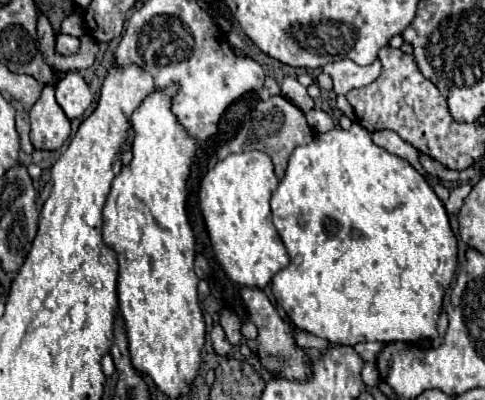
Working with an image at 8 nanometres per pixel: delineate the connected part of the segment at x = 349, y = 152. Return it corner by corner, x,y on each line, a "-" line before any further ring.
352,123
352,127
348,131
336,127
334,131
318,133
312,139
312,143
296,147
296,151
290,155
284,179
280,181
278,189
272,193
272,215
274,215
274,225
282,237
282,243
288,249
290,267
284,271
278,271
272,277
270,286
276,303
284,311
288,309
286,313
300,329
304,329
312,335
318,335
322,339
328,339
330,343
350,345
350,347
364,343
364,341
414,343
418,339
438,337
436,321
438,321
438,315
442,309
444,291
450,287
454,273
456,273
456,237
450,229
448,213
446,213
442,201
432,191
432,187
426,183
426,179
406,159
388,153
384,147
374,145
370,133
364,127
360,127
358,123

